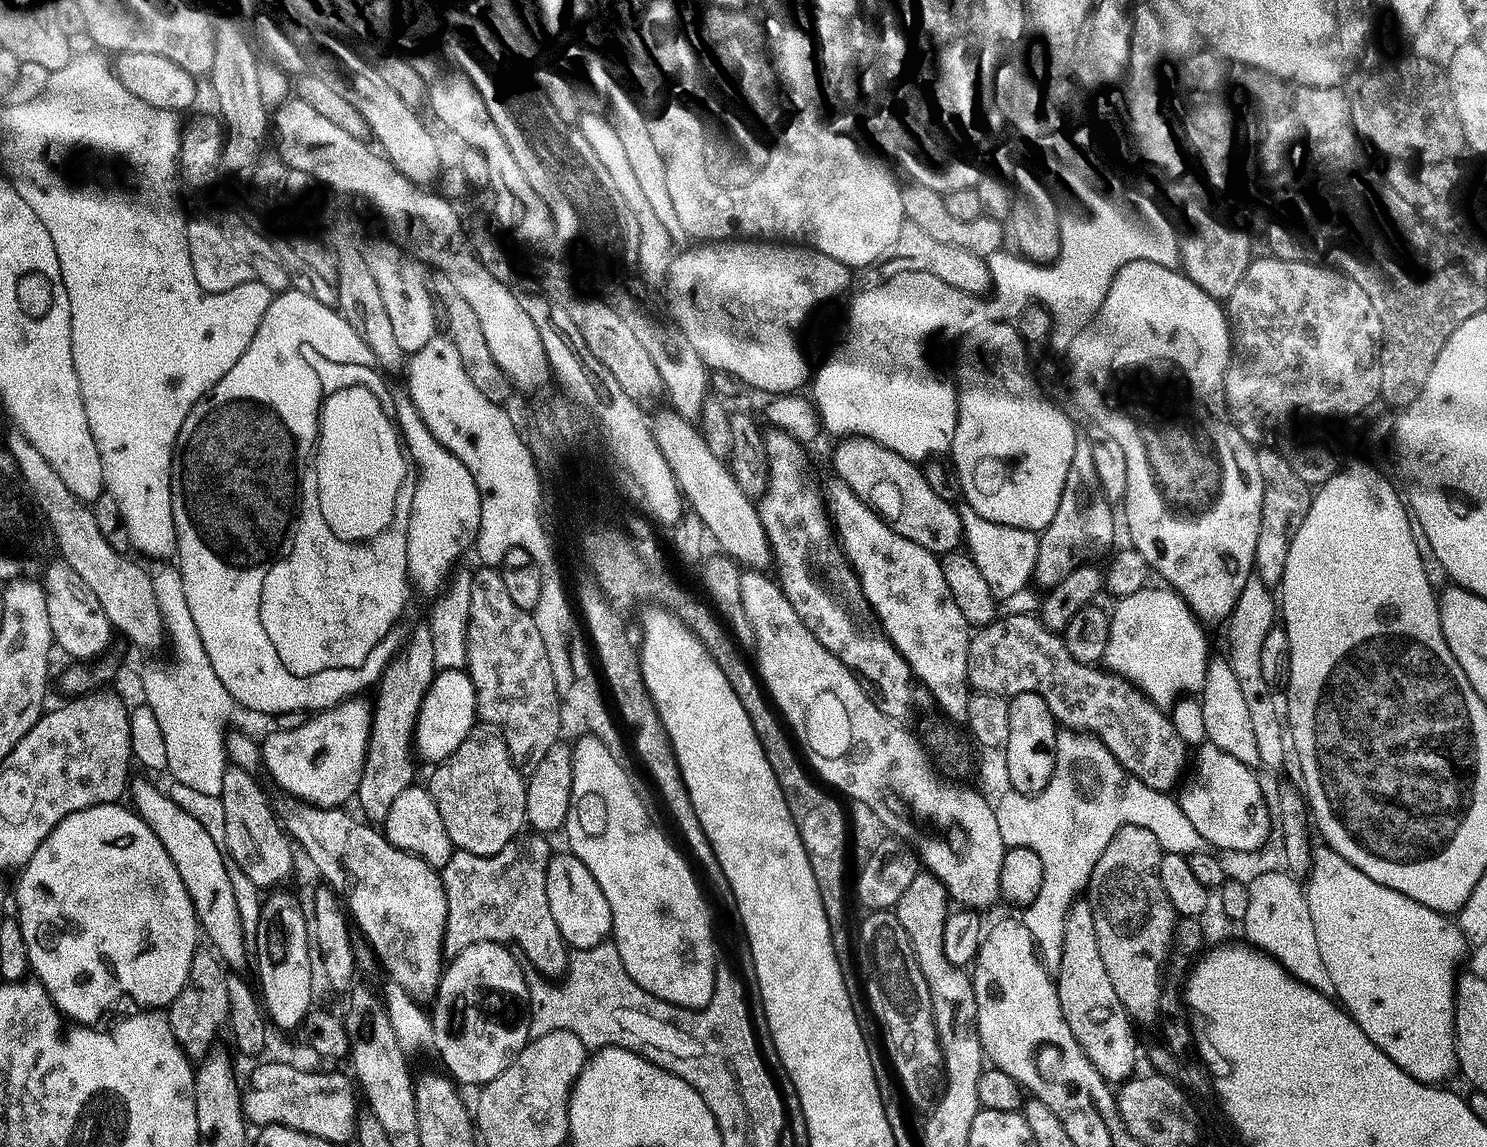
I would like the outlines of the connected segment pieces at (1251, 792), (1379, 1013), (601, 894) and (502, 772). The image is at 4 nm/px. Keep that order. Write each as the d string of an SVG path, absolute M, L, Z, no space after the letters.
M1205 742L1195 753L1191 772L1192 781L1178 803L1205 845L1212 847L1213 844L1220 852L1256 852L1269 843L1270 807L1264 800L1259 775L1249 765L1238 762L1238 758L1230 758L1230 754L1218 750L1218 746Z
M1327 846L1317 847L1313 851L1312 871L1306 880L1306 895L1310 906L1310 918L1314 918L1314 926L1318 934L1318 950L1322 950L1322 962L1326 962L1326 970L1330 970L1332 992L1344 1011L1354 1018L1354 1022L1358 1022L1358 1026L1362 1026L1366 1038L1370 1038L1370 1042L1374 1042L1374 1046L1378 1046L1378 1050L1382 1050L1382 1054L1389 1056L1402 1071L1410 1074L1410 1078L1414 1078L1418 1082L1440 1086L1448 1082L1444 1080L1450 1079L1452 1075L1455 1077L1458 1072L1456 1061L1456 985L1458 983L1458 971L1456 972L1456 963L1463 958L1464 951L1469 951L1470 948L1468 941L1460 933L1459 927L1453 921L1451 924L1448 921L1451 919L1447 915L1430 910L1418 902L1414 902L1378 882L1374 882L1374 878L1366 878L1366 874L1362 874L1362 870L1350 866L1350 862L1346 862L1346 858L1342 858Z
M575 858L561 863L555 870L552 886L552 909L556 915L556 925L572 946L573 953L587 953L600 949L606 940L604 927L608 924L608 916L613 915L610 894L606 894L606 886L586 870L584 863Z
M479 719L430 772L434 802L442 813L446 834L459 851L496 856L524 832L524 799L529 773L514 754L509 738L493 721Z

